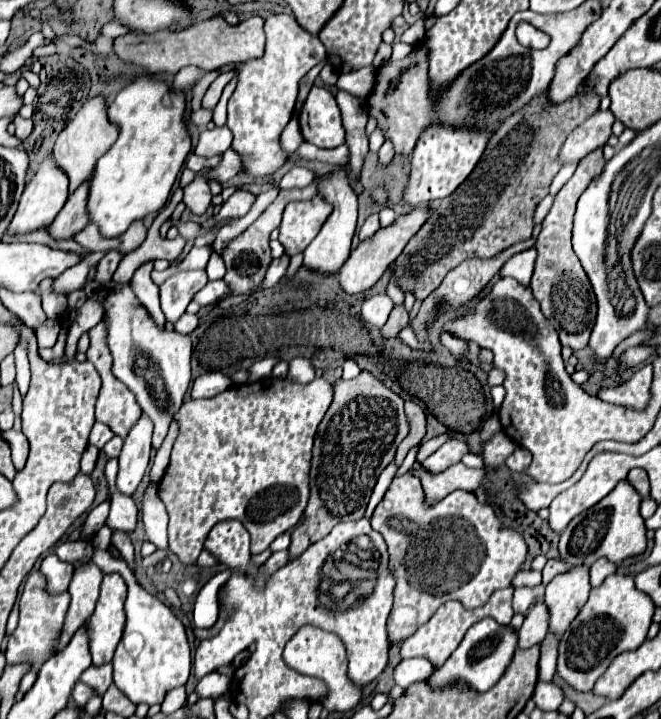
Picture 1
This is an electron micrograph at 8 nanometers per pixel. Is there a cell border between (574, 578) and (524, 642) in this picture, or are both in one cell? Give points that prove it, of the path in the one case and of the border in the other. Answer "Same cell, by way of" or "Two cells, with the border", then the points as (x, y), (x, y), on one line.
Two cells, with the border (542, 601), (544, 602), (544, 606), (546, 607), (547, 615), (549, 616), (549, 626), (547, 630), (548, 634)

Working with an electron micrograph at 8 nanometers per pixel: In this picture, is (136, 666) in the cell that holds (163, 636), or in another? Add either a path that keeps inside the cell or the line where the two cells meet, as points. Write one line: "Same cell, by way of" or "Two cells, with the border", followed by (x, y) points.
Same cell, by way of (145, 652)

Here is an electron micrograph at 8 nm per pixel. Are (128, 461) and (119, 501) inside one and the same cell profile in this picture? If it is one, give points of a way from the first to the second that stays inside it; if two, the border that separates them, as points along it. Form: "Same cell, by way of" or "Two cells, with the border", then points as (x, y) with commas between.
Two cells, with the border (118, 458), (119, 470), (116, 478), (117, 489), (121, 493), (131, 496)

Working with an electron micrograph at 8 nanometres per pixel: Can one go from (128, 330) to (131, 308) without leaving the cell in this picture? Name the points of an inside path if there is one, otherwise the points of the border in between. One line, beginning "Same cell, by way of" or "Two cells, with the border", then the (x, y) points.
Same cell, by way of (126, 326)

